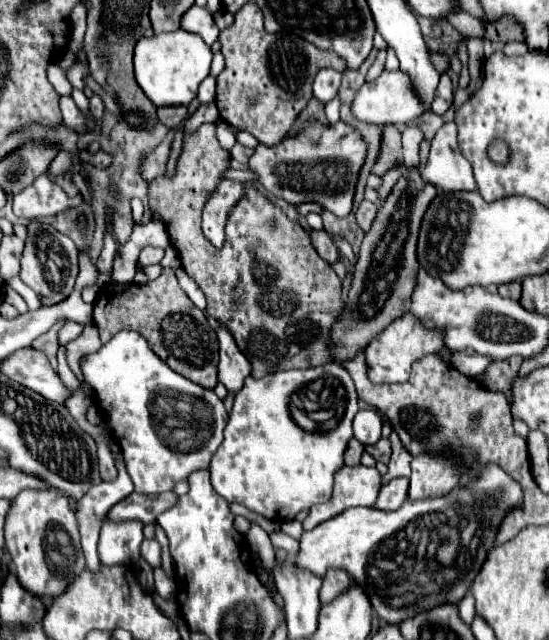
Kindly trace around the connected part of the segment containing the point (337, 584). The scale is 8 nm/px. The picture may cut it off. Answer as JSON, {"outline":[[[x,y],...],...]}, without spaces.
{"outline":[[[329,568],[327,574],[323,576],[323,586],[321,586],[321,592],[319,592],[321,604],[327,604],[333,598],[337,598],[343,590],[349,588],[349,584],[351,584],[351,578],[349,578],[349,574],[345,570]]]}

